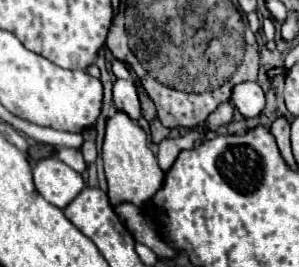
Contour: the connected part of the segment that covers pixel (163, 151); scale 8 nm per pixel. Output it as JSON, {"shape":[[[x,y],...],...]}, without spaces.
{"shape":[[[188,130],[184,136],[162,140],[158,146],[158,154],[156,154],[158,166],[164,172],[168,172],[168,168],[174,164],[180,150],[188,150],[188,148],[192,148],[194,140],[204,140],[204,138],[206,138],[206,130]]]}

